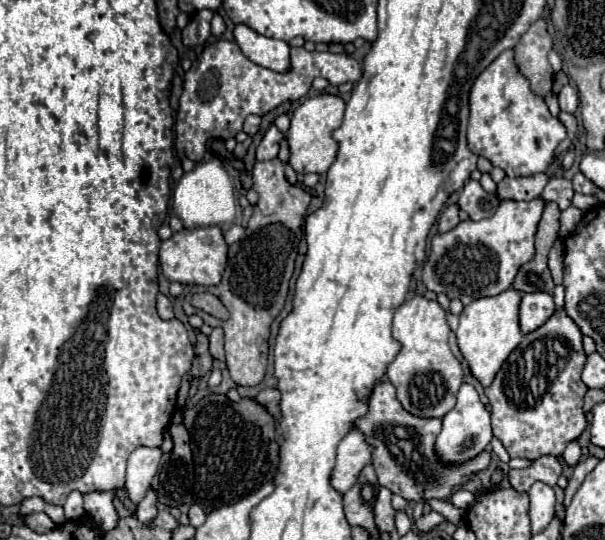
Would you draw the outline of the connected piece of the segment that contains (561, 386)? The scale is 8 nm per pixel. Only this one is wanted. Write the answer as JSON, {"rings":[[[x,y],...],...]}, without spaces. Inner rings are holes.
{"rings":[[[563,309],[555,311],[551,319],[547,319],[539,329],[527,333],[519,347],[507,357],[503,367],[499,369],[495,381],[491,387],[485,389],[485,395],[491,401],[491,425],[493,425],[493,435],[501,439],[503,447],[511,457],[521,457],[521,459],[537,459],[541,455],[555,455],[559,457],[567,443],[577,439],[583,429],[587,427],[585,417],[583,417],[583,398],[587,385],[581,380],[581,371],[585,363],[585,351],[581,345],[581,331],[579,327],[567,317]]]}

